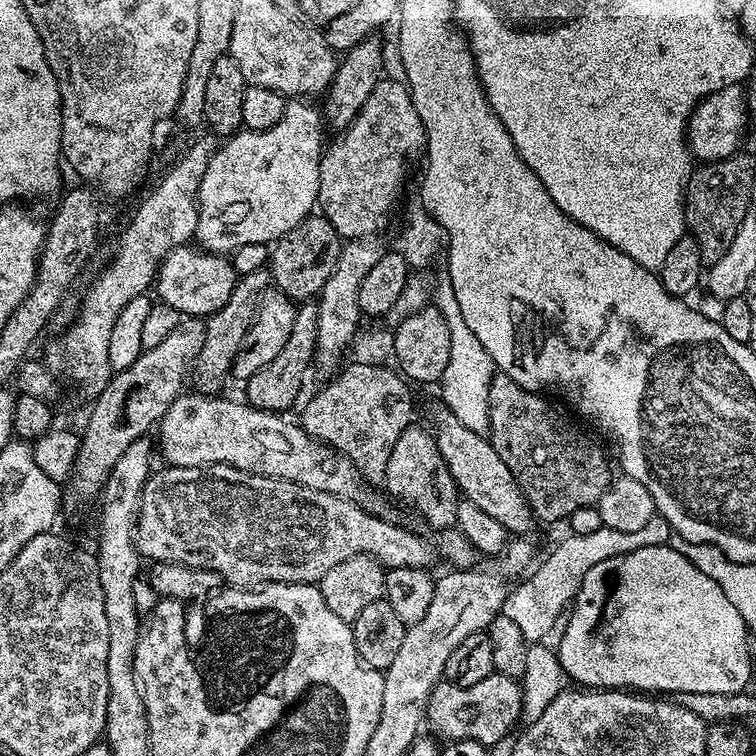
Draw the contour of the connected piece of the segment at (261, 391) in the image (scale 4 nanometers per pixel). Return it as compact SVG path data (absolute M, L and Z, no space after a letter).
M304 302L297 307L294 326L290 330L290 338L282 351L274 358L274 362L262 366L258 374L246 381L248 388L247 403L254 407L268 409L269 412L283 413L300 396L304 388L304 375L308 367L316 360L316 339L318 338L318 303Z

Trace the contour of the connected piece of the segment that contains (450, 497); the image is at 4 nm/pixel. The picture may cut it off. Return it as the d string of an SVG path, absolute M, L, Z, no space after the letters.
M409 426L402 434L402 438L398 438L398 442L394 442L390 462L386 462L386 470L384 471L383 483L388 484L389 494L387 493L387 495L389 497L397 496L406 507L413 508L418 515L424 516L425 522L433 524L436 530L453 527L456 522L456 511L462 499L460 489L457 488L454 478L442 458L435 435L429 429L427 432L424 428L416 427Z

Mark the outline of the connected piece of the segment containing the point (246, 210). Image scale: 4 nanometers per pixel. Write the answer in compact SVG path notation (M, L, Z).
M292 98L284 105L282 118L270 130L258 130L249 132L241 130L235 136L229 136L217 147L216 152L210 158L210 166L206 166L206 174L202 174L202 184L196 195L196 202L200 205L198 210L198 226L196 227L195 243L205 252L217 254L230 254L238 250L238 246L246 246L249 242L275 242L282 234L294 230L298 222L302 222L307 216L313 215L318 204L318 190L320 189L320 157L325 147L324 132L326 125L322 119L319 107L312 105L313 101L308 98Z

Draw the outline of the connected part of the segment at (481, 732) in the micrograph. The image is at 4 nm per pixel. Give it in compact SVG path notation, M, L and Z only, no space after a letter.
M493 670L486 678L482 678L482 682L474 682L474 686L463 688L457 684L439 683L429 698L426 724L428 728L429 726L433 728L431 731L437 737L445 736L445 741L473 740L491 746L513 735L512 727L518 722L521 723L523 710L524 690L521 681L515 676L505 676L503 672Z

